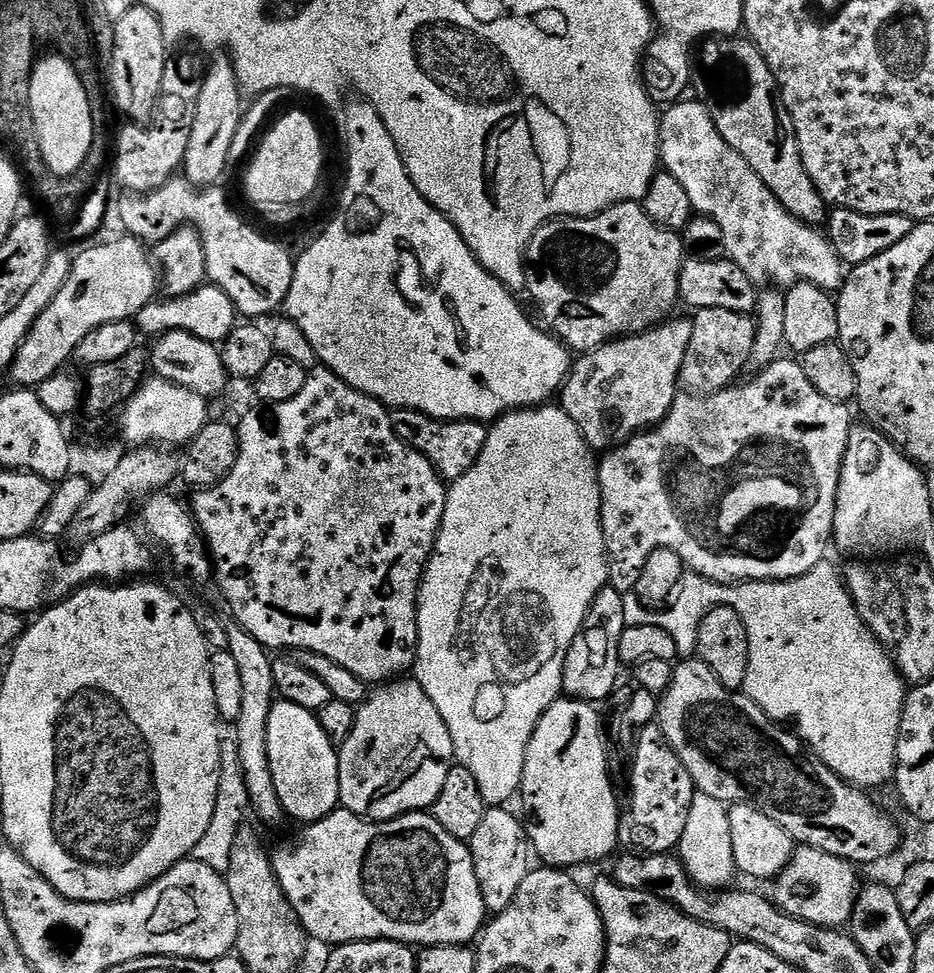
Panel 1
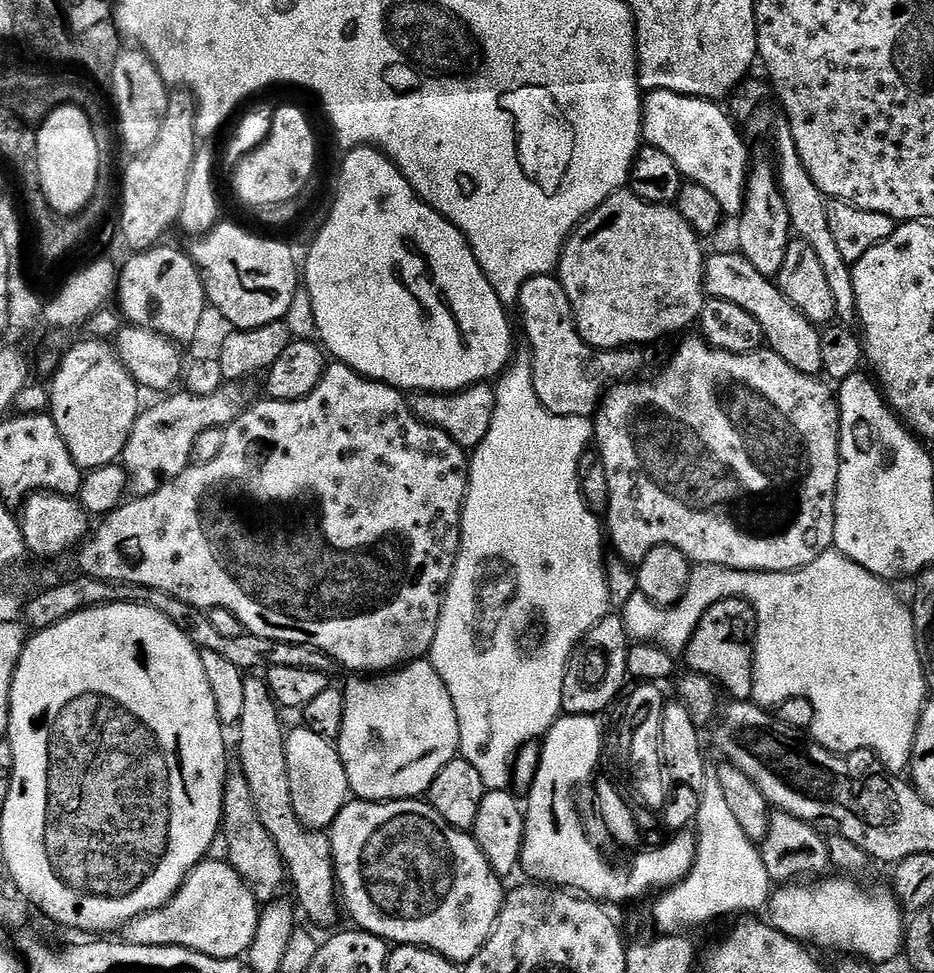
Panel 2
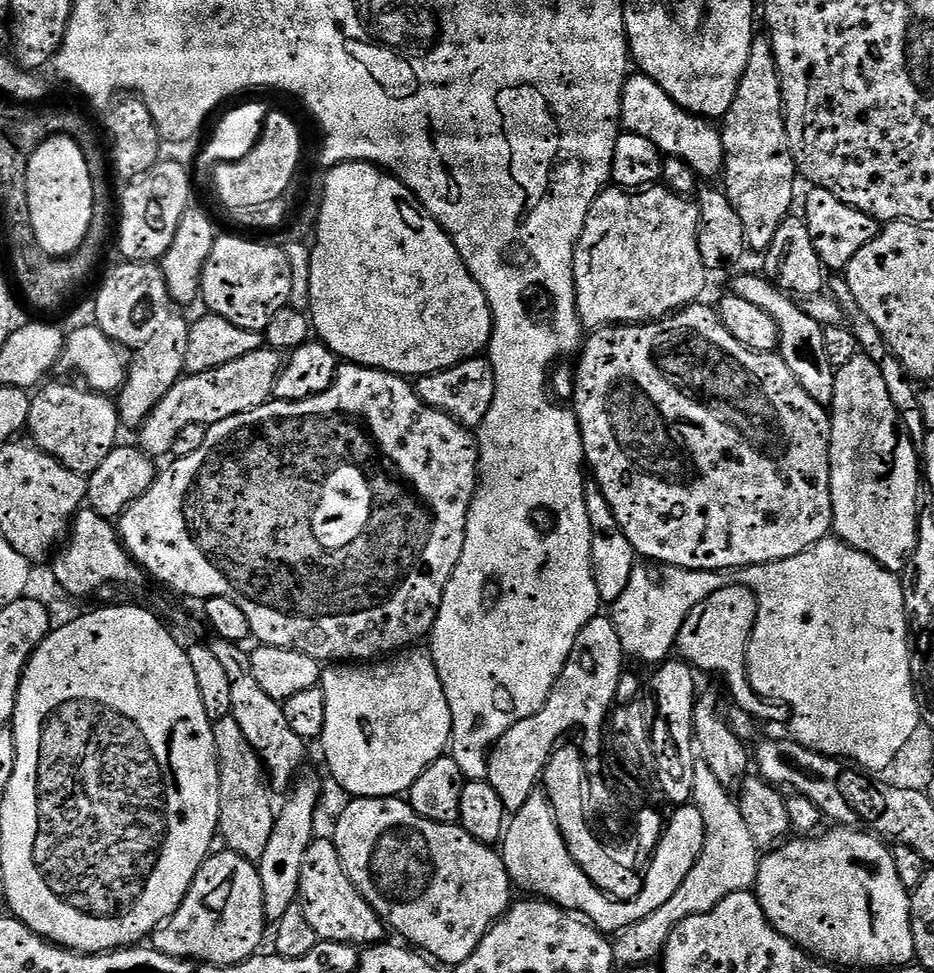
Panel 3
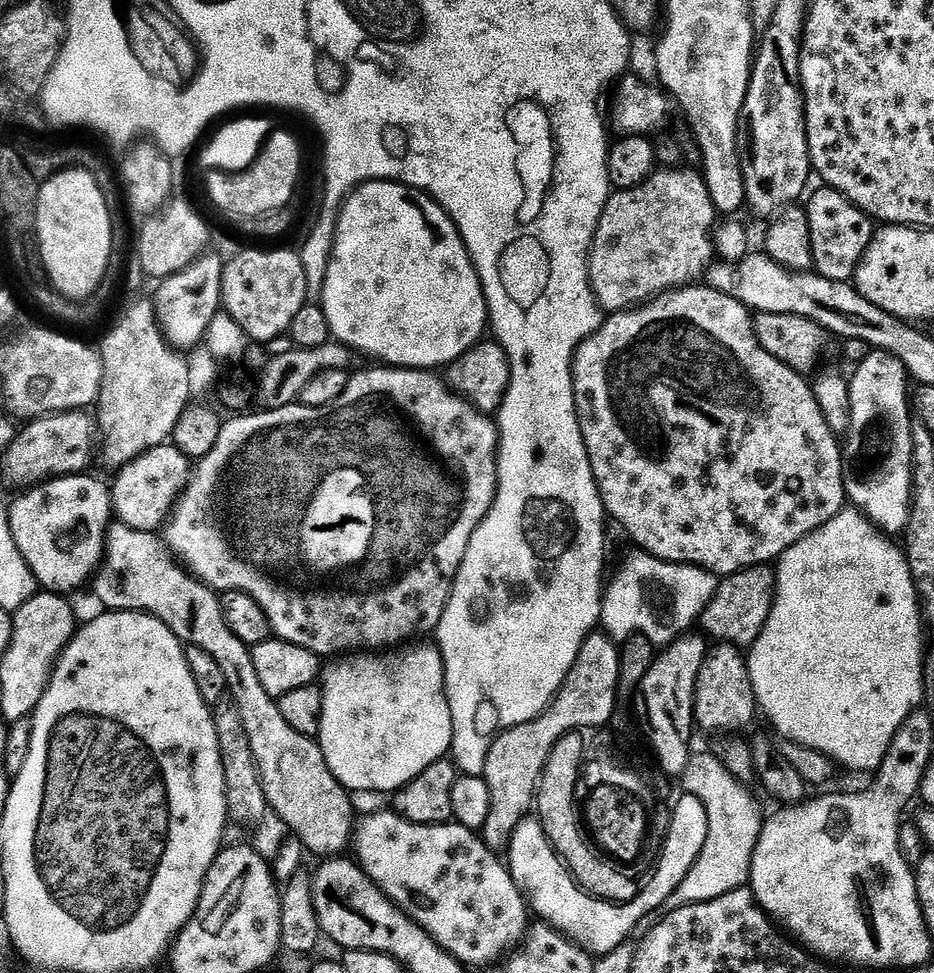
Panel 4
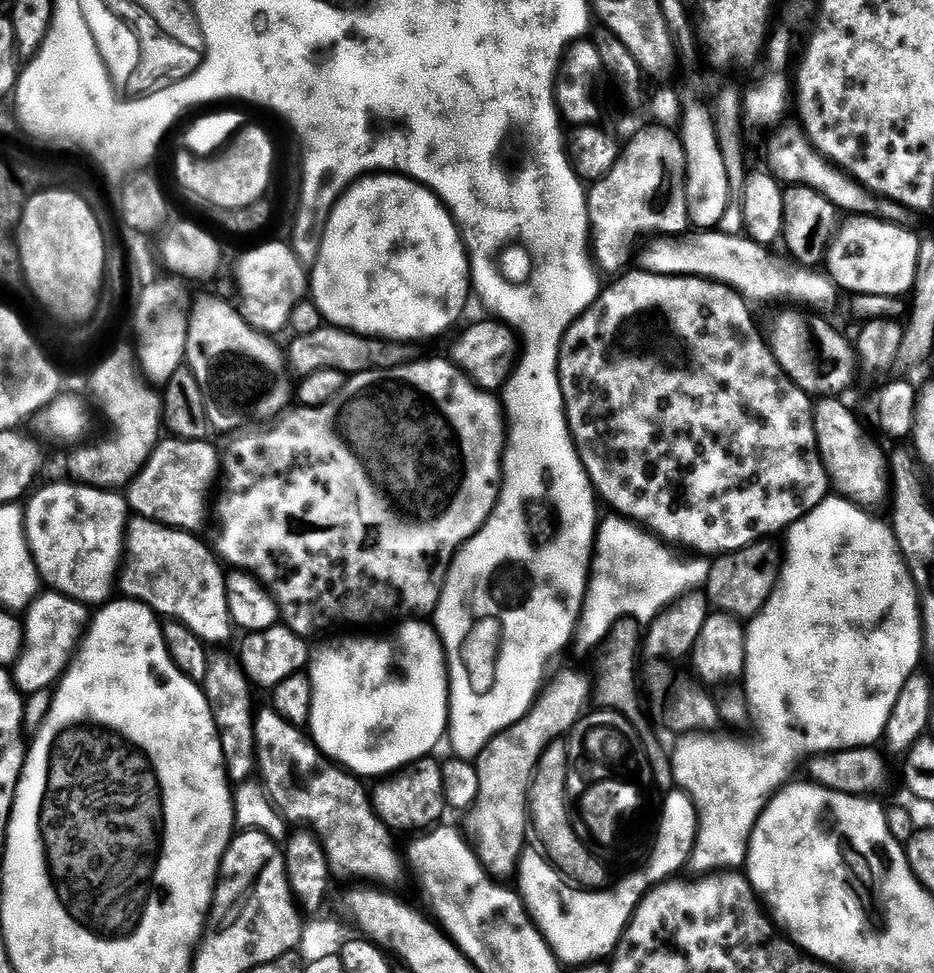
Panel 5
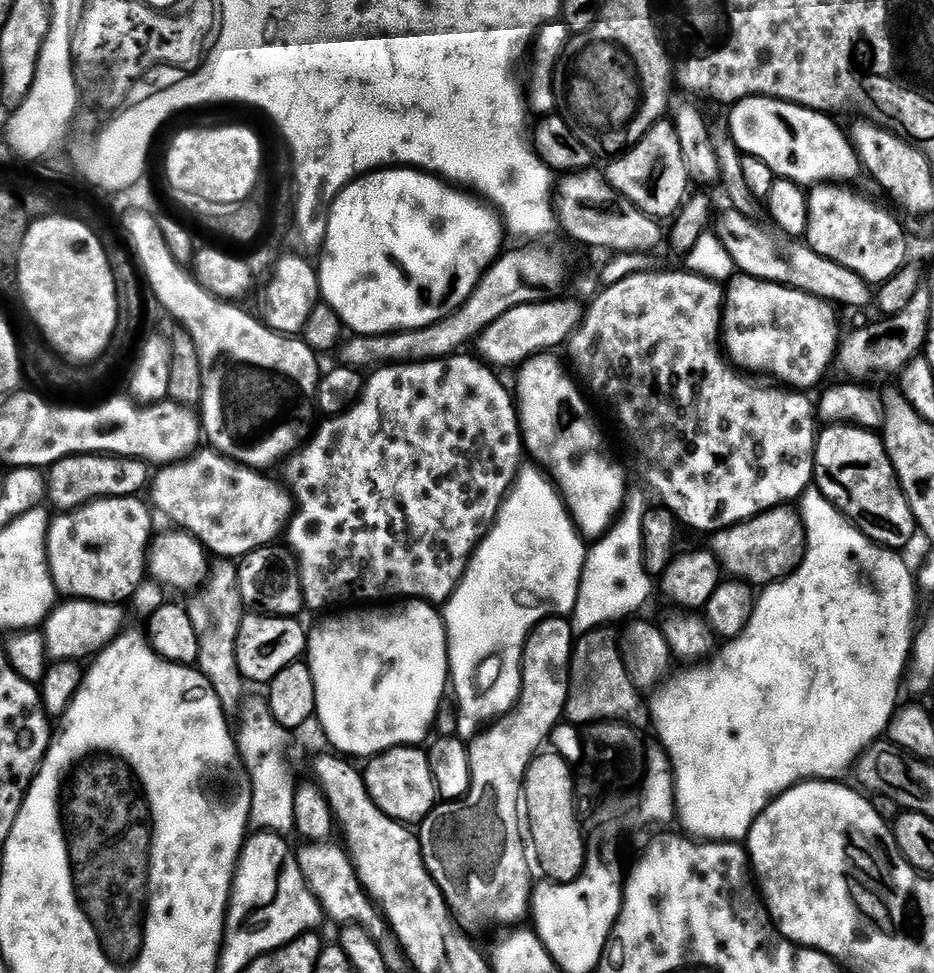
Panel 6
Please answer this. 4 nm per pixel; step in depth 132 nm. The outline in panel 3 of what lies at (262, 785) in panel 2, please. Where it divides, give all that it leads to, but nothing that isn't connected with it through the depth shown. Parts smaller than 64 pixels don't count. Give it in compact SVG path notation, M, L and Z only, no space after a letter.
M314 842L308 847L298 896L304 905L304 913L310 926L314 926L316 935L321 941L329 940L339 944L371 946L381 943L385 939L384 921L381 920L376 909L370 906L370 902L366 902L363 894L356 889L340 861L335 843Z

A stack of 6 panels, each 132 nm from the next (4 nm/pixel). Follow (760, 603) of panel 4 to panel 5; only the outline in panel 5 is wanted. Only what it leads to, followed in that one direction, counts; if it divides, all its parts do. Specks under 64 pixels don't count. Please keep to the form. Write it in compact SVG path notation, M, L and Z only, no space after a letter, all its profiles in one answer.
M761 542L751 544L737 552L726 552L711 561L712 569L708 575L706 595L708 603L715 611L727 612L729 616L737 618L751 618L757 616L764 609L765 604L776 591L776 583L780 580L780 569L782 567L781 549L776 549L772 542Z

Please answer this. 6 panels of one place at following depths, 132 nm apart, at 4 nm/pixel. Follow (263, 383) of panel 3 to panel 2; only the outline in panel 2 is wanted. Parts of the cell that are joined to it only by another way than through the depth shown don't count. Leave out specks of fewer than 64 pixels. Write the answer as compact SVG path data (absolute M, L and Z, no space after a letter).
M221 386L209 396L194 396L189 391L184 390L181 391L181 396L165 395L163 398L157 399L160 401L153 408L145 407L141 411L139 418L134 422L134 430L126 442L122 457L122 465L127 472L127 483L136 496L154 494L154 490L166 486L166 482L178 478L178 474L185 472L190 466L189 457L192 455L194 438L198 438L198 434L202 434L202 430L224 428L233 424L240 417L240 413L245 411L246 403L244 404L243 394L236 388L239 387Z

